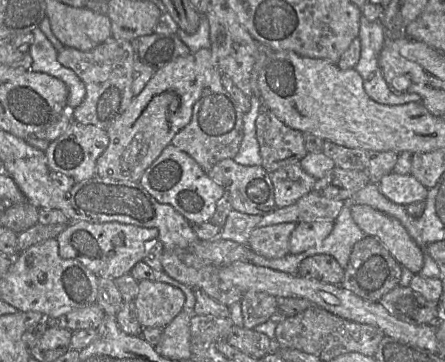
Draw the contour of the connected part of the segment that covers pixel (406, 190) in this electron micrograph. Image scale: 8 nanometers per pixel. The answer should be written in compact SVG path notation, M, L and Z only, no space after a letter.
M391 172L381 179L379 188L389 200L404 206L425 201L428 194L428 188L412 174L402 175Z

